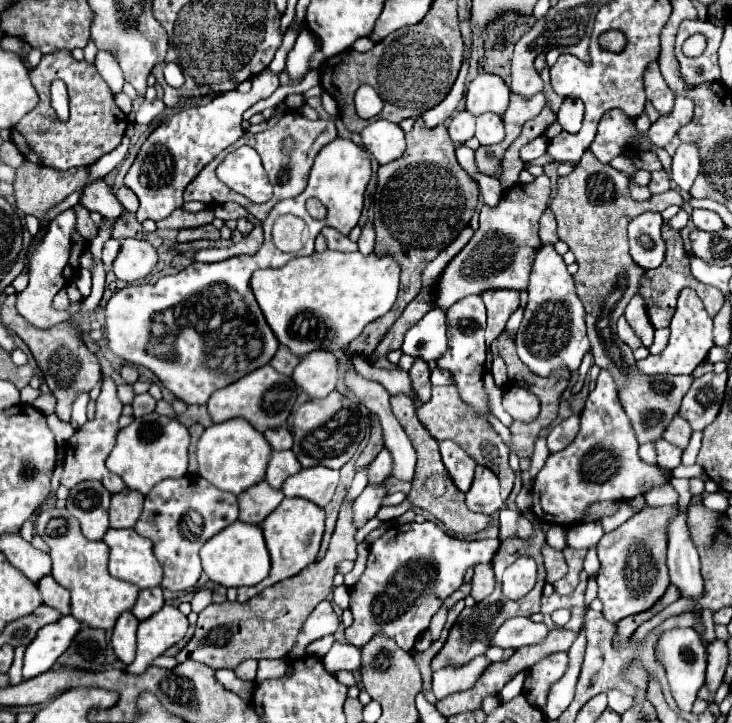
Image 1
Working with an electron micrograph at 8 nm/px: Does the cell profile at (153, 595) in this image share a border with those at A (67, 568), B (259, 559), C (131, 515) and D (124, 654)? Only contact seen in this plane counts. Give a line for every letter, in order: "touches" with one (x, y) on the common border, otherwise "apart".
A: touches (135, 601)
B: apart
C: apart
D: touches (134, 615)

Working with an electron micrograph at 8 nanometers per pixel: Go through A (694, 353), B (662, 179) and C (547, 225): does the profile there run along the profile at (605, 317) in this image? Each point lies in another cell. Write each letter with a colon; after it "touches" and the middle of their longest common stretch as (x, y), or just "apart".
A: touches (658, 373)
B: touches (660, 193)
C: touches (555, 220)

